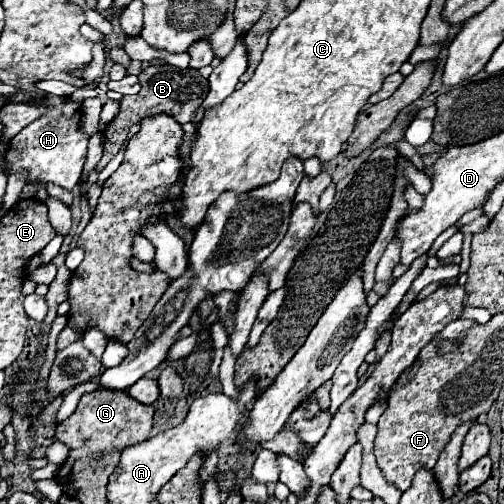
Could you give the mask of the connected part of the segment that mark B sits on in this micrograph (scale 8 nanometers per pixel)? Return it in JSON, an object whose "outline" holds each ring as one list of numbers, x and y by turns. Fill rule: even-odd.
{"outline":[[156,63,156,65,146,67,138,75,138,79,140,79,142,89,136,95,124,95,122,97,118,117,104,131,104,155,102,155,102,159,100,159,98,167,96,167,98,171,102,171,110,163,110,159,120,151,122,143,128,141,128,129,134,123,142,121,144,117,154,117,154,115,166,113,166,115,174,117,180,125,184,125,184,123,188,123,192,119,192,115,196,113,196,109,202,105,202,101,206,99,206,95,210,91,208,79,204,79,200,75,200,71,192,69,192,67,178,69,178,67,172,67,168,63]]}

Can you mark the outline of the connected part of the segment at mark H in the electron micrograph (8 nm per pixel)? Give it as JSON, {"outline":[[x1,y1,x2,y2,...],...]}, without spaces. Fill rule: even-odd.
{"outline":[[46,93,46,97,36,105,48,107,48,113,34,119,30,127,24,127,22,133,18,133,10,141,10,149,6,151,4,159,4,169,6,173,26,171,28,183,54,183,62,189,72,191,80,183,90,139,90,135,82,131,82,109,70,97,64,99,52,93]]}

